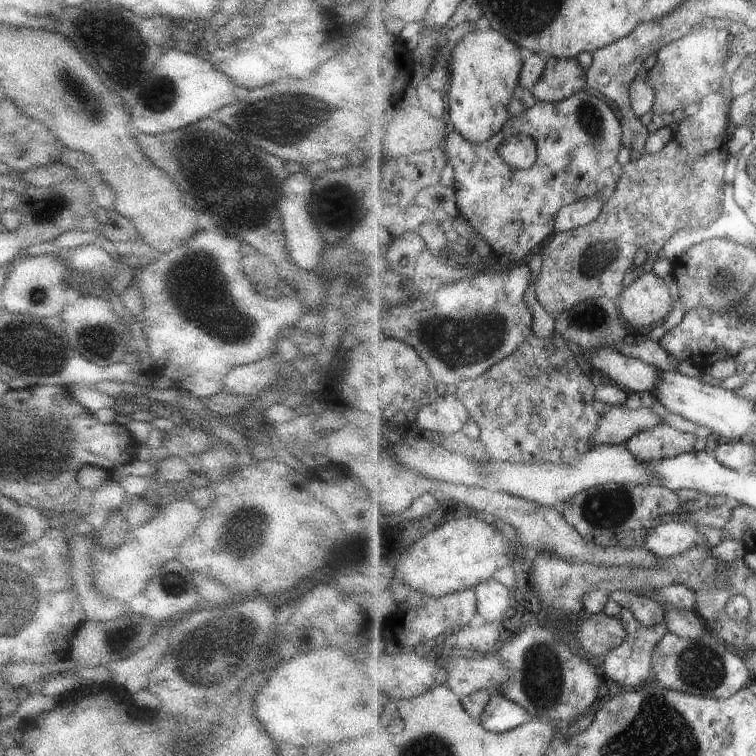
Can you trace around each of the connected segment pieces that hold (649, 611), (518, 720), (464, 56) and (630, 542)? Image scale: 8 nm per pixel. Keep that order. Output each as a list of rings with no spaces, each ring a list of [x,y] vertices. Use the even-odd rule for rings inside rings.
[[[617,589],[610,592],[610,600],[622,604],[643,626],[652,627],[665,622],[664,606],[641,593]]]
[[[499,692],[493,695],[479,719],[487,730],[501,734],[537,718],[518,702]]]
[[[478,29],[459,40],[453,51],[451,84],[448,88],[448,115],[453,129],[467,140],[487,143],[508,124],[509,106],[520,86],[524,70],[521,46],[495,29]]]
[[[607,483],[582,490],[567,502],[566,521],[590,543],[599,546],[641,547],[651,529],[661,523],[661,516],[682,510],[677,493],[663,485]]]

